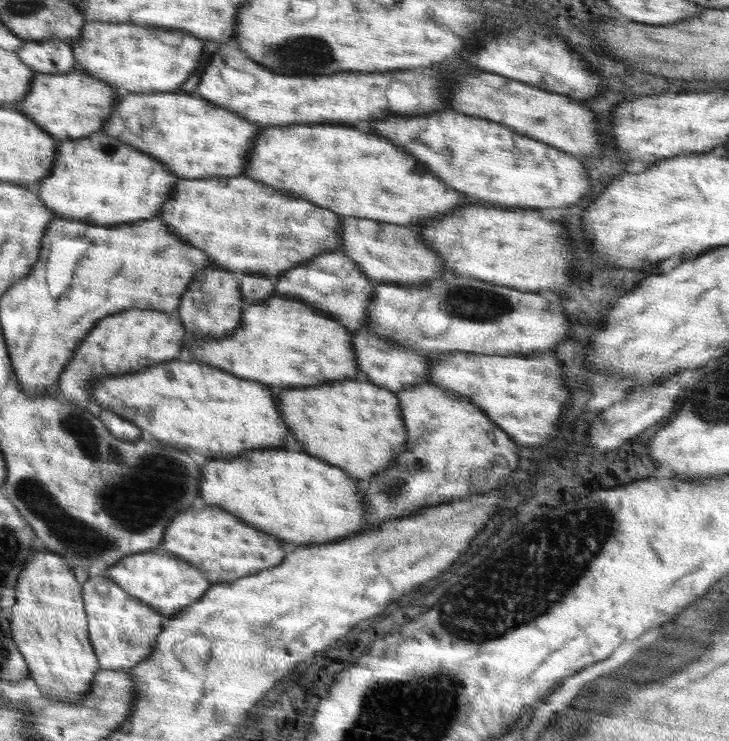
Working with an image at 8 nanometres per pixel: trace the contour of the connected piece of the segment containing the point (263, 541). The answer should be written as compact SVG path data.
M202 506L178 514L166 528L158 552L170 552L194 565L211 583L229 583L276 567L292 546L267 532L258 530L216 506Z

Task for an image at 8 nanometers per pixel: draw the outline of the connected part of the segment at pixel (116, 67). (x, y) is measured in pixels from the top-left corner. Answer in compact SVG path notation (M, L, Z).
M86 21L81 40L70 44L74 51L74 70L86 71L119 89L120 95L129 93L179 92L184 81L200 66L204 56L205 39L177 30L160 30L158 27L143 27L134 23L111 23Z

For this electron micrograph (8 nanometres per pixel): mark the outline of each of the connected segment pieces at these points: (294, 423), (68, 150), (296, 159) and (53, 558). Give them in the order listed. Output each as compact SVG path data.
M348 380L316 388L284 390L282 394L278 394L278 404L284 422L296 434L296 440L304 444L304 452L345 469L346 473L356 480L366 480L390 468L394 464L394 458L406 448L406 428L396 394L370 382Z
M99 132L82 139L59 143L59 155L55 159L51 174L40 180L33 190L38 191L40 199L55 212L58 219L118 226L153 219L156 214L160 214L162 204L168 202L168 196L174 192L176 182L180 179L159 160L141 152L139 148L132 147L131 144L124 143L112 135Z
M347 124L290 125L288 127L263 128L252 144L253 152L242 176L250 177L260 183L292 192L304 197L322 208L356 219L379 221L399 226L422 227L431 221L445 218L446 214L468 206L464 194L448 188L442 179L420 168L420 162L404 152L386 137L366 131L359 126Z
M37 543L24 576L14 588L16 603L8 614L14 642L27 657L31 677L41 694L72 704L83 700L94 687L100 663L91 643L83 587L68 566L64 556Z

